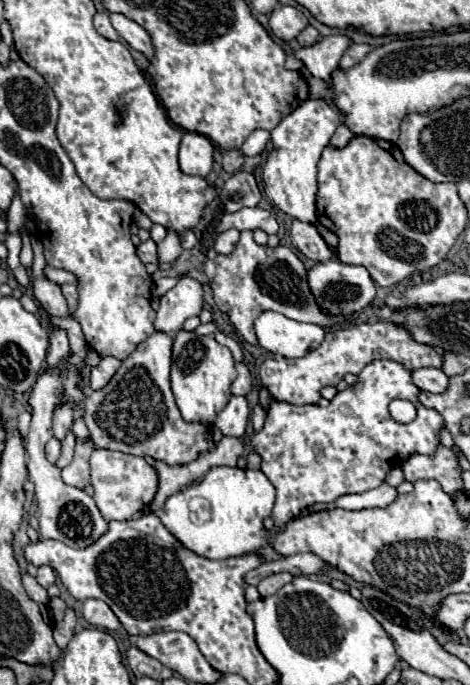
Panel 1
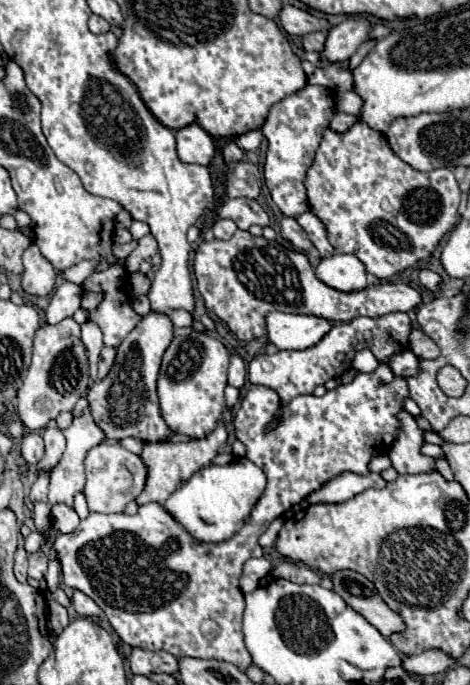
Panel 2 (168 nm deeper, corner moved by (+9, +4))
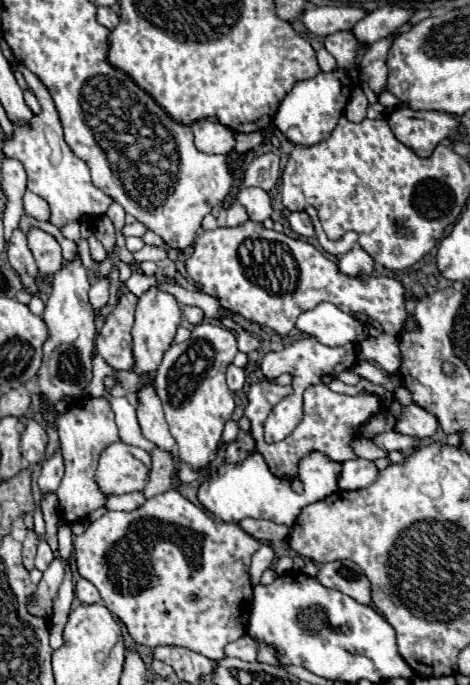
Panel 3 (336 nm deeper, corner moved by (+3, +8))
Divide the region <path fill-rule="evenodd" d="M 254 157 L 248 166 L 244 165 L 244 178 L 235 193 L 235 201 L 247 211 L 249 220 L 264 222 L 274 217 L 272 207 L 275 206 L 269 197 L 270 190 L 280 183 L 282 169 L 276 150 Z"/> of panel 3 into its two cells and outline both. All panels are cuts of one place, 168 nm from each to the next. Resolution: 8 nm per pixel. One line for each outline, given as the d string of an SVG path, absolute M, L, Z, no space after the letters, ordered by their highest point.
M276 150L272 151L274 153L254 157L248 166L244 165L244 178L239 187L259 187L263 191L270 192L279 185L282 172L280 158Z
M238 187L240 193L235 193L235 201L242 205L247 211L249 220L264 222L266 219L274 217L269 193L259 189L259 187Z

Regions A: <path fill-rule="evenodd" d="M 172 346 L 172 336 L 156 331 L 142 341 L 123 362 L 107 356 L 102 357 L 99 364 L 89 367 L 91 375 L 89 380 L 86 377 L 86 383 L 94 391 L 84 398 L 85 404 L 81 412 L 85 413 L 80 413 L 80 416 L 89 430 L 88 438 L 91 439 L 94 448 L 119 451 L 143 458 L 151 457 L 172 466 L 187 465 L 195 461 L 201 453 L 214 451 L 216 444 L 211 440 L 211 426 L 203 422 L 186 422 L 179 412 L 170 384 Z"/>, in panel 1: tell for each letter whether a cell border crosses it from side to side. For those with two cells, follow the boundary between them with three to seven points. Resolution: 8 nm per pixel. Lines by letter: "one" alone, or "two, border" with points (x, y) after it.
A: two, border (122, 362), (108, 381), (101, 388), (94, 390)

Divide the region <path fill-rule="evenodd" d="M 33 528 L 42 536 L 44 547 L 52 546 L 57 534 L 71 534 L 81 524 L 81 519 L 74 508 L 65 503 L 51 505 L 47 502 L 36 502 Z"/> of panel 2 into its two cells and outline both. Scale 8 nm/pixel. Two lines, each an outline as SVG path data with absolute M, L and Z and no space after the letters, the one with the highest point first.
M36 502L31 505L34 509L34 523L33 528L42 536L41 544L44 547L52 546L53 540L59 531L53 527L53 519L51 515L51 504L47 502Z
M65 503L51 505L53 527L59 534L71 534L81 524L81 519L76 513L74 508Z

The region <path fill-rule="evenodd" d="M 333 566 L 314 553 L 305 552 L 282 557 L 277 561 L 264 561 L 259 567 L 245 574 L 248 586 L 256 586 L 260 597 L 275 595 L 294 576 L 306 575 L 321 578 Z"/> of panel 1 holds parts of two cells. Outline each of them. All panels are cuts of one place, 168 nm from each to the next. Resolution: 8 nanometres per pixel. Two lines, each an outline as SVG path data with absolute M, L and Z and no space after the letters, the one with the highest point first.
M305 552L282 557L277 561L264 561L259 567L245 574L244 580L248 586L256 586L265 577L276 575L283 572L289 572L293 576L306 575L321 578L324 573L331 571L333 566L323 561L314 553Z
M289 572L265 577L265 579L261 580L261 582L256 585L257 592L259 592L260 597L270 597L271 595L275 595L283 585L290 583L293 577L294 576Z

